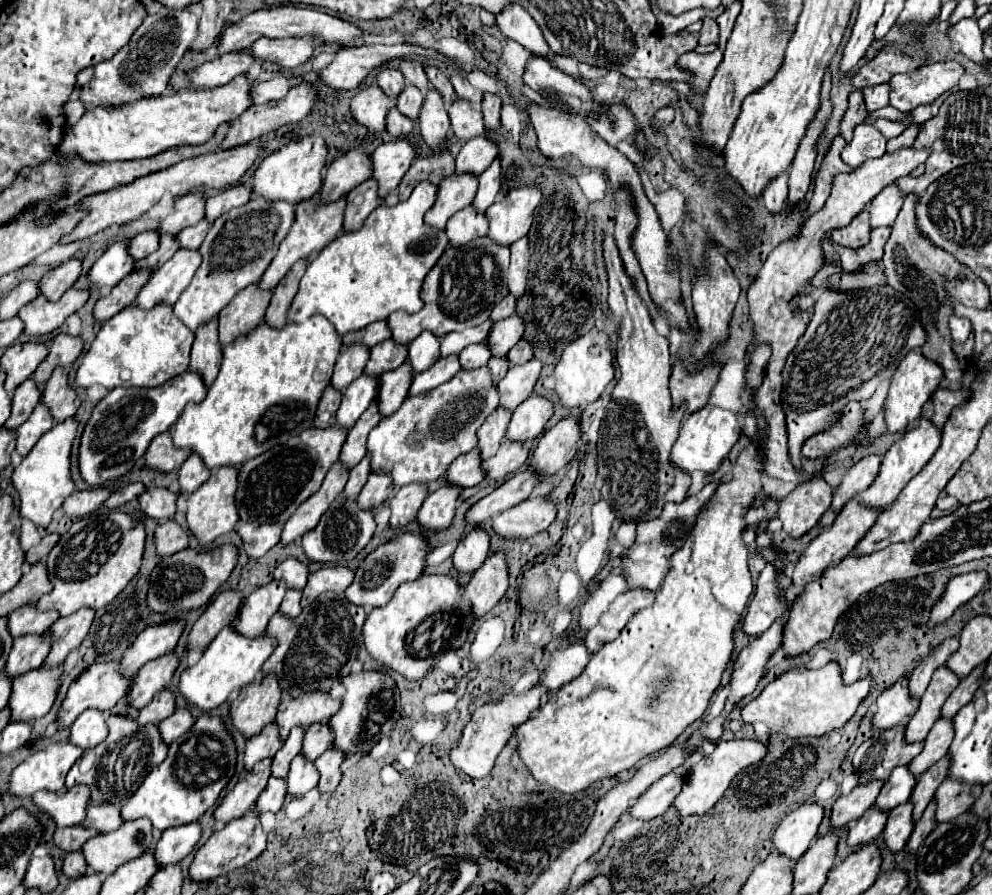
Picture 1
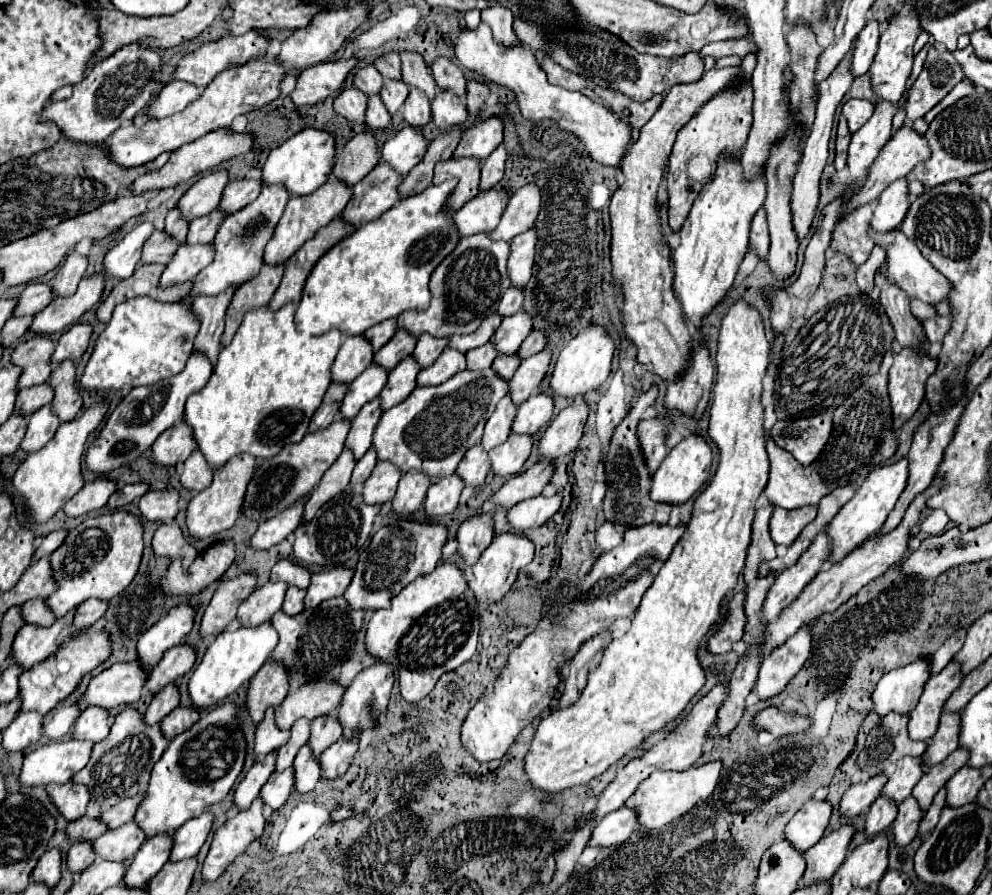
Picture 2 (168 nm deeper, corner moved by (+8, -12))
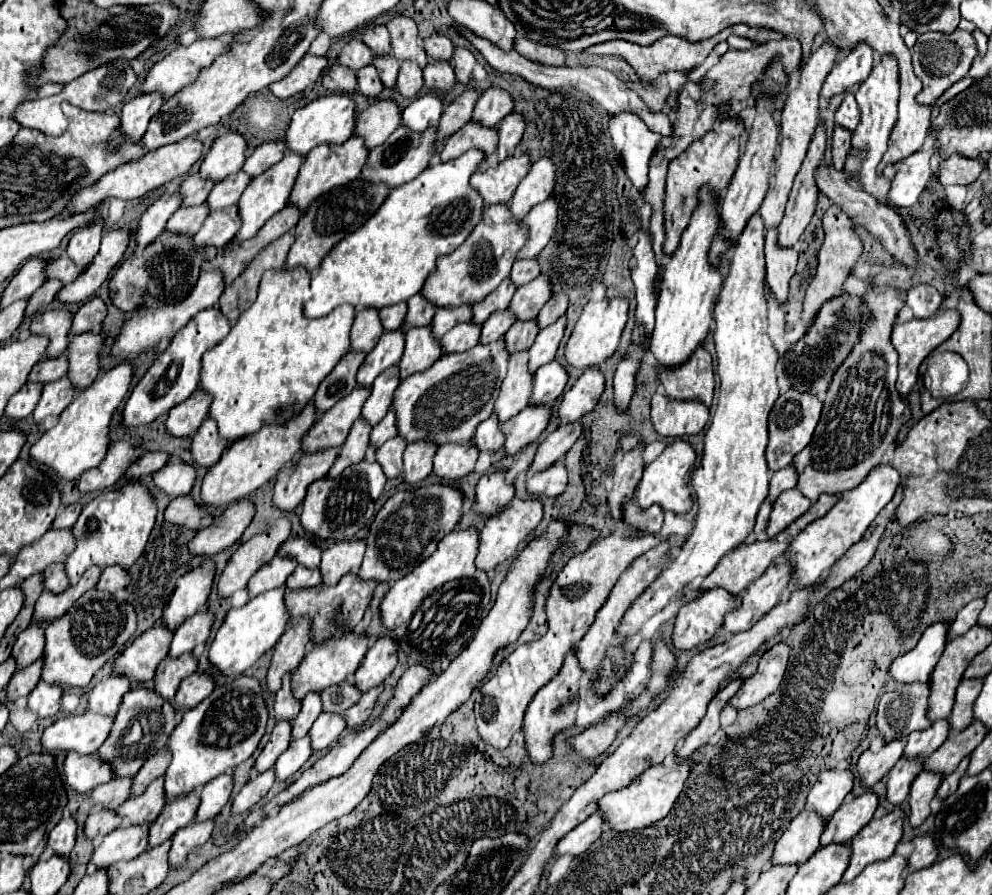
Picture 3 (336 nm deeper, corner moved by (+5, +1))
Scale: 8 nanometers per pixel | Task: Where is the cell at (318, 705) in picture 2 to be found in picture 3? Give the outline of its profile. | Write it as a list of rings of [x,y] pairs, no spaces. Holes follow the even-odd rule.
[[[347,631],[345,635],[335,639],[325,639],[325,643],[315,643],[313,649],[301,661],[301,665],[297,667],[297,671],[293,673],[293,695],[297,699],[303,699],[311,691],[317,693],[329,685],[337,685],[345,681],[361,665],[367,649],[369,649],[369,637],[357,635],[355,631]]]

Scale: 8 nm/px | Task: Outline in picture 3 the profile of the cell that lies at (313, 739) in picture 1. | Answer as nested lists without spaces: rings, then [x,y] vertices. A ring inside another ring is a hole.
[[[349,681],[327,687],[325,691],[321,691],[321,699],[323,699],[323,711],[331,711],[331,713],[343,713],[347,711],[353,703],[357,703],[361,697],[361,691],[357,691],[357,687]]]

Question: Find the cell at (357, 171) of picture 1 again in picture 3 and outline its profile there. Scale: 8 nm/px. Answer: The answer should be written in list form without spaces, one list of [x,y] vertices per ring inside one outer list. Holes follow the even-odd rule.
[[[383,99],[369,105],[359,117],[355,133],[365,137],[369,149],[385,143],[385,139],[401,125],[401,111],[395,99]]]

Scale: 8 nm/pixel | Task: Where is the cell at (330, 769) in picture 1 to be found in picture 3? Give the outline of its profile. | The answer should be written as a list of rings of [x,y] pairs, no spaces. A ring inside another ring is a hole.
[[[381,685],[381,687],[373,687],[373,691],[365,691],[365,693],[361,695],[359,703],[355,703],[353,707],[349,707],[349,711],[345,711],[347,729],[357,729],[359,725],[367,723],[367,719],[371,717],[375,699],[377,699],[377,695],[379,695],[381,691],[383,691],[383,685]]]

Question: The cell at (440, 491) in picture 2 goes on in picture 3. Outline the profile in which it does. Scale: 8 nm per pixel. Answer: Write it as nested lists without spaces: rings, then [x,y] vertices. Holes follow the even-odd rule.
[[[473,439],[469,443],[443,443],[441,447],[437,447],[433,473],[437,473],[445,481],[459,481],[473,471],[477,457],[479,451]]]

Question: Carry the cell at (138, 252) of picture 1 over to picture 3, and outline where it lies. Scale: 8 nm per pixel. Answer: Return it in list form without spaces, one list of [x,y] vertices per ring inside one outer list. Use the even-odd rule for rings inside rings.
[[[201,203],[197,207],[179,207],[179,211],[169,219],[167,229],[175,231],[175,233],[195,235],[201,229],[207,215],[209,215],[207,203]]]

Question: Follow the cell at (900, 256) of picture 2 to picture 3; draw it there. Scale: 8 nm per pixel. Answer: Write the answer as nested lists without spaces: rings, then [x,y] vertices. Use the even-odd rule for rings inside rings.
[[[819,165],[815,171],[815,183],[821,189],[821,193],[825,193],[833,203],[837,203],[845,213],[849,213],[849,217],[857,223],[857,225],[865,225],[883,245],[889,253],[893,253],[901,263],[905,265],[915,265],[915,249],[911,245],[911,235],[903,223],[903,219],[889,209],[885,203],[877,203],[875,199],[869,197],[869,193],[865,193],[863,189],[855,187],[853,183],[849,183],[845,177],[831,173],[831,169],[827,165]]]

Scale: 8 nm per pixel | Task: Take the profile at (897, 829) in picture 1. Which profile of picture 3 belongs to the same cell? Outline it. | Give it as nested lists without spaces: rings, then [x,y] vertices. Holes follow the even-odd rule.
[[[921,771],[917,775],[917,779],[911,785],[911,793],[909,793],[909,805],[911,805],[911,815],[909,821],[913,827],[919,827],[931,813],[929,803],[937,793],[937,787],[941,785],[941,775],[933,773],[933,771]]]

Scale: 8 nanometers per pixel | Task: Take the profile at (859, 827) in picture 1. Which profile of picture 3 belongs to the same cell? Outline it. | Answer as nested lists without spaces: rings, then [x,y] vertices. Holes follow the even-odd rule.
[[[903,755],[889,773],[887,801],[893,805],[901,805],[907,799],[909,787],[913,783],[913,779],[921,773],[921,769],[923,769],[923,763],[909,763],[909,759],[905,759],[905,755]]]

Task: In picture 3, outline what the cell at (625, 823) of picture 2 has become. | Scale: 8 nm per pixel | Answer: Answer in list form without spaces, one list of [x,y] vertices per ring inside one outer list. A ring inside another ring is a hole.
[[[593,813],[589,819],[585,819],[573,831],[569,831],[565,837],[559,839],[559,843],[555,845],[555,857],[583,855],[589,849],[589,845],[601,837],[603,831],[605,831],[605,821],[601,819],[601,813]]]

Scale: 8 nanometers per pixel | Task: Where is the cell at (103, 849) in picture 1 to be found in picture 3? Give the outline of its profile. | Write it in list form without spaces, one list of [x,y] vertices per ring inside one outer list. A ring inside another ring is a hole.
[[[155,779],[141,795],[131,797],[125,803],[121,803],[121,807],[117,807],[115,813],[121,815],[123,819],[127,819],[127,823],[131,823],[131,825],[135,825],[135,823],[147,825],[157,819],[163,805],[165,805],[163,779]]]

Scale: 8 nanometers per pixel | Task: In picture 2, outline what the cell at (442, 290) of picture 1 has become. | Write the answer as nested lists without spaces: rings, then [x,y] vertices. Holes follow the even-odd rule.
[[[486,234],[462,238],[454,252],[438,264],[430,278],[430,308],[424,312],[404,312],[396,318],[398,330],[406,330],[412,336],[430,334],[434,338],[452,338],[456,334],[470,334],[478,330],[480,322],[498,310],[502,292],[510,286],[506,274],[508,244],[492,242]]]

